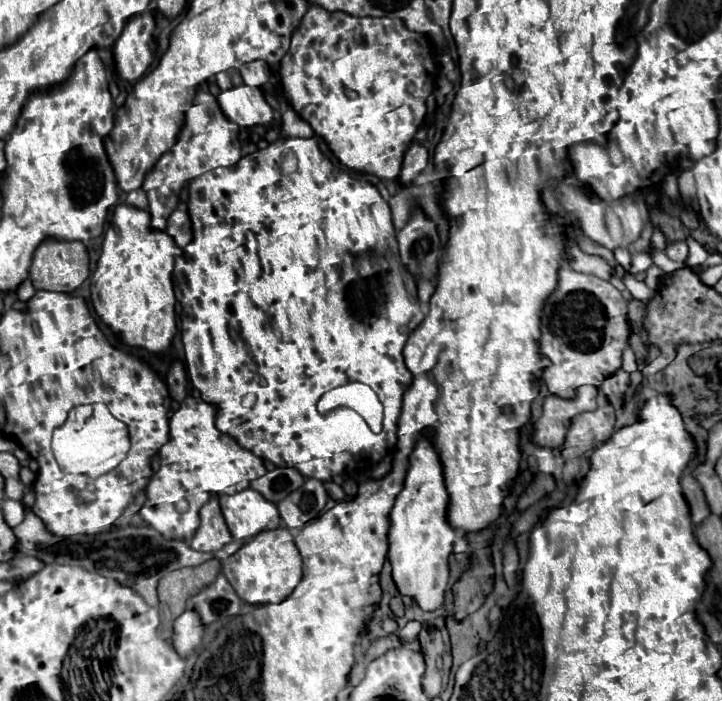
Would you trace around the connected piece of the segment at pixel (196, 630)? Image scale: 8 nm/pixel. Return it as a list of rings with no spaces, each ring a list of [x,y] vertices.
[[[186,609],[176,619],[172,643],[180,657],[192,655],[194,649],[202,643],[202,623],[200,623],[200,615],[196,615],[196,611]]]

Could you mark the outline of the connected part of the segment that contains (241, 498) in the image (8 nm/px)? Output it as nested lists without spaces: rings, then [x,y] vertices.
[[[250,487],[234,495],[218,497],[226,525],[236,541],[250,539],[264,529],[280,527],[280,515],[276,505],[266,501],[258,491]]]

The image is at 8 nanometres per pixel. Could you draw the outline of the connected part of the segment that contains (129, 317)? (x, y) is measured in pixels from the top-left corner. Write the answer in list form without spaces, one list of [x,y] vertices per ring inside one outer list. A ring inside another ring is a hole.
[[[126,203],[116,205],[112,223],[104,235],[102,255],[98,259],[98,267],[92,275],[92,303],[100,319],[124,341],[132,347],[144,347],[152,353],[162,353],[168,349],[172,337],[176,335],[176,297],[172,287],[172,269],[174,255],[182,255],[184,251],[174,243],[174,239],[166,231],[156,231],[150,225],[150,213],[146,209],[138,209]]]

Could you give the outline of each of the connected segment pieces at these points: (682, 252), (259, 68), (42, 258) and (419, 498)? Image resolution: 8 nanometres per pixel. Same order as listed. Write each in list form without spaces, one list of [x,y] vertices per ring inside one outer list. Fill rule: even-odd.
[[[678,241],[678,243],[672,243],[670,247],[666,247],[666,255],[672,259],[672,261],[678,261],[678,263],[684,263],[686,257],[688,257],[688,245]]]
[[[264,61],[246,63],[244,67],[240,67],[240,73],[242,73],[242,79],[246,85],[264,85],[270,77],[268,65]]]
[[[46,239],[40,243],[40,247],[34,251],[32,265],[30,265],[30,281],[36,289],[44,291],[60,291],[60,293],[72,293],[82,281],[88,277],[88,251],[82,241],[60,241],[60,239]]]
[[[422,437],[410,455],[404,489],[396,497],[390,513],[388,561],[392,565],[392,579],[398,593],[412,597],[424,611],[436,611],[442,607],[448,585],[448,557],[452,553],[456,531],[446,521],[446,507],[448,491],[444,487],[440,457],[428,437]]]

